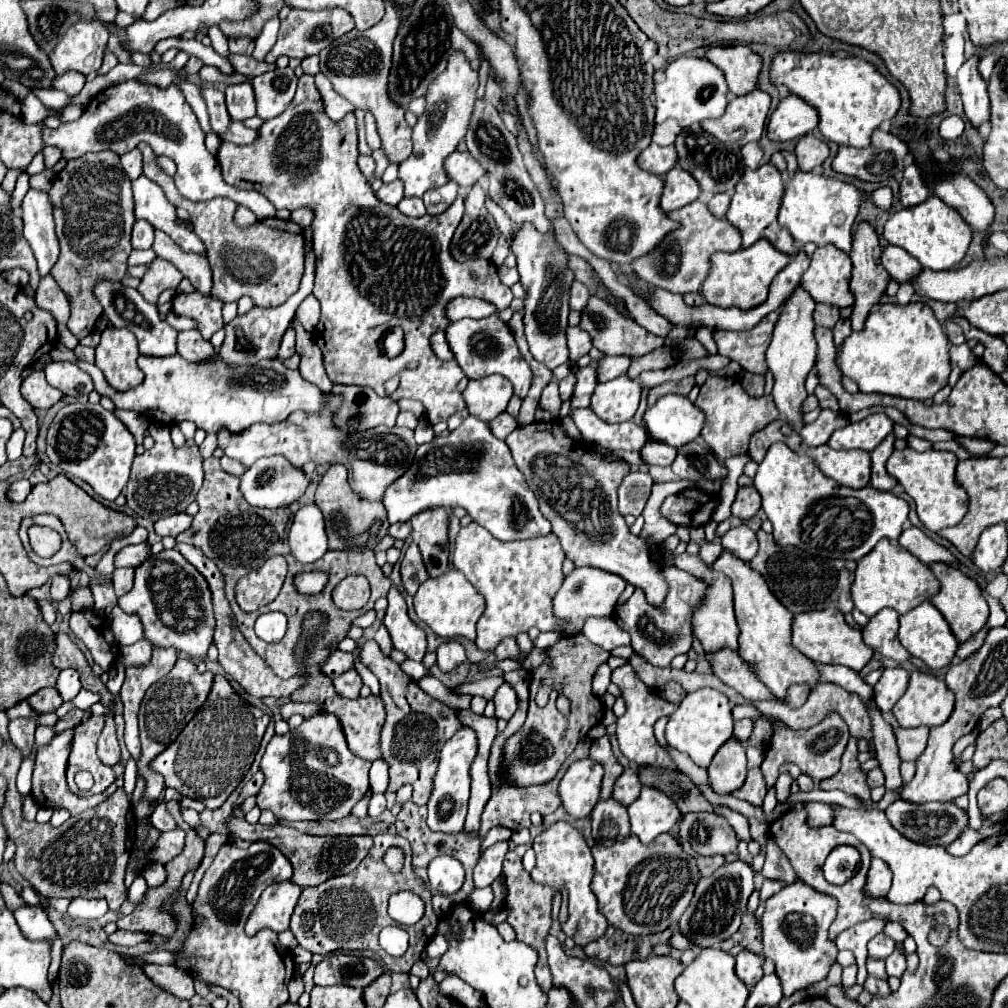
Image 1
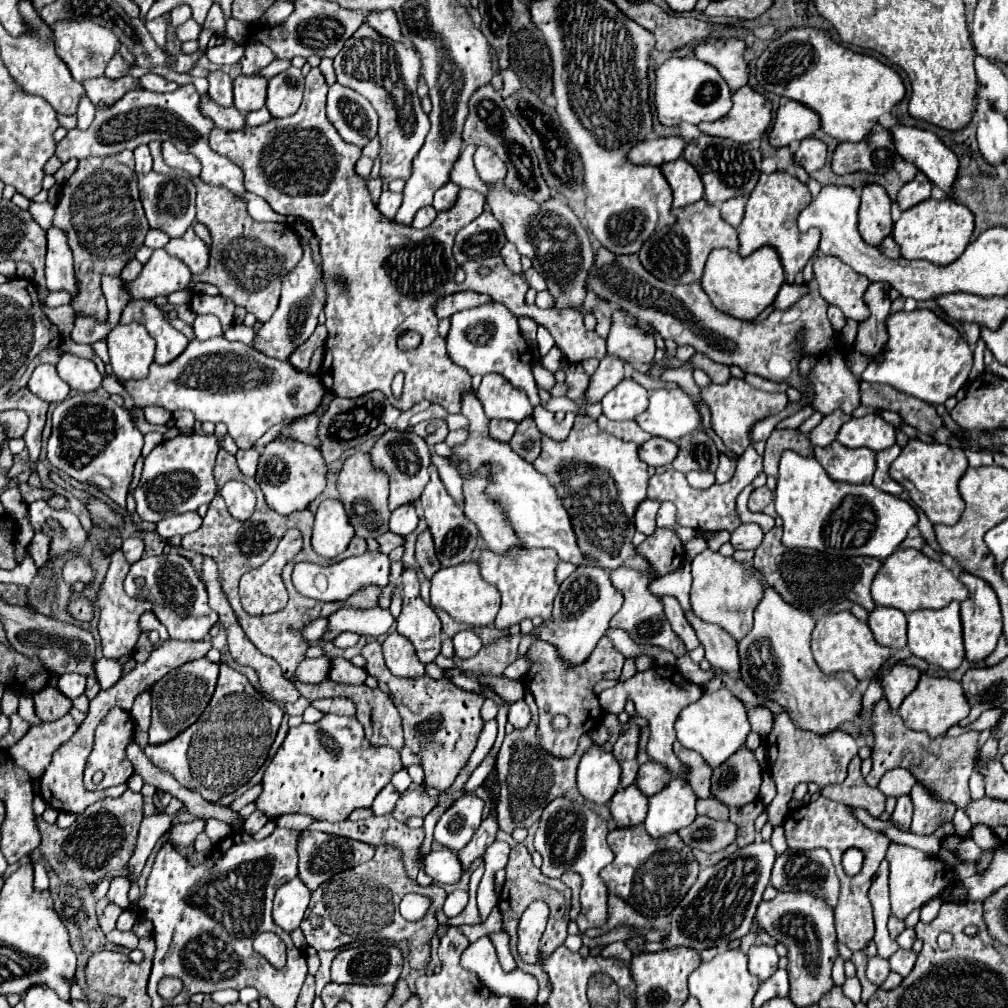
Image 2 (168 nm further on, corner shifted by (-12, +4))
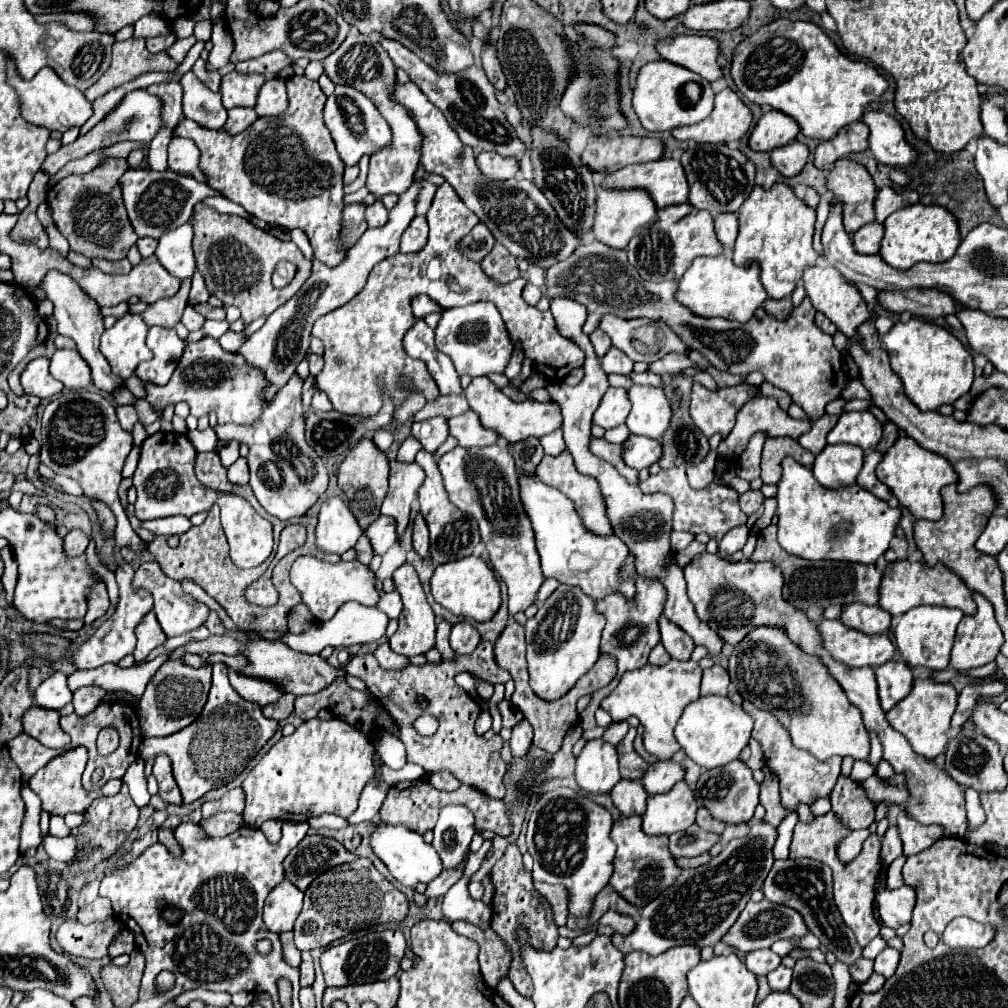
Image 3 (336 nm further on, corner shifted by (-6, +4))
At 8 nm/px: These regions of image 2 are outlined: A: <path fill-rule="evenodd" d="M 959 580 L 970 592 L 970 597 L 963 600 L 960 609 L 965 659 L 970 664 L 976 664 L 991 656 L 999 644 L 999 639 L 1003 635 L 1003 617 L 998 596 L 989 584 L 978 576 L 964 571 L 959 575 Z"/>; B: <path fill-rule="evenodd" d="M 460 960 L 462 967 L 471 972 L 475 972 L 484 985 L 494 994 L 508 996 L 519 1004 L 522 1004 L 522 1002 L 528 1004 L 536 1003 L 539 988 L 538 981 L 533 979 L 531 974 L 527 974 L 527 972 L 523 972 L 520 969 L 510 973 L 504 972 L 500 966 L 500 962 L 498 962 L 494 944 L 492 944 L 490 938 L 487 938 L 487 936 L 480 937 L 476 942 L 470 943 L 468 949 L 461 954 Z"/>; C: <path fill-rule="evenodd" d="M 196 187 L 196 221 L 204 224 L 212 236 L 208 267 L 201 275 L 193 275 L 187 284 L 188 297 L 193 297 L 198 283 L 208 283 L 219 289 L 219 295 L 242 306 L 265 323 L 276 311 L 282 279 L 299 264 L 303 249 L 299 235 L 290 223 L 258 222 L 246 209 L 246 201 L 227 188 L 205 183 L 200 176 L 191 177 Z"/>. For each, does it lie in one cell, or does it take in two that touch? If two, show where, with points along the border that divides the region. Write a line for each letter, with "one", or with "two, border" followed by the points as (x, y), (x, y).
A: one
B: one
C: one

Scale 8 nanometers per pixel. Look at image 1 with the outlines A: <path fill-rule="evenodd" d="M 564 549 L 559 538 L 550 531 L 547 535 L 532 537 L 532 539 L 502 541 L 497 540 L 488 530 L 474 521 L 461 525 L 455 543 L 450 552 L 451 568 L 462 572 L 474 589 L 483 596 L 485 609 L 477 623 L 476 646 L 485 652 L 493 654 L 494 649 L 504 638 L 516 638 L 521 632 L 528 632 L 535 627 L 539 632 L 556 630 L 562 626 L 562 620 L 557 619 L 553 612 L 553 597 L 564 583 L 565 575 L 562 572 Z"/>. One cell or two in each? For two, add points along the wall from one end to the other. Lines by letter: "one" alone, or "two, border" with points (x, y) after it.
A: one

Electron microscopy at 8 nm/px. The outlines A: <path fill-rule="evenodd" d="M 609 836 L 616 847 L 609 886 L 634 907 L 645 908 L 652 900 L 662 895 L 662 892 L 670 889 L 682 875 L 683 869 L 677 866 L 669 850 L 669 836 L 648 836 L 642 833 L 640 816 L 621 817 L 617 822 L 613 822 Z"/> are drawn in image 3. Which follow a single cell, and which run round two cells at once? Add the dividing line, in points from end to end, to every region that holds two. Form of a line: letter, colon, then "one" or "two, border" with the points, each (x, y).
A: one

